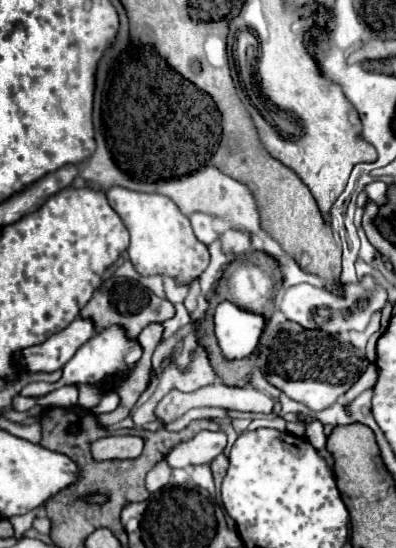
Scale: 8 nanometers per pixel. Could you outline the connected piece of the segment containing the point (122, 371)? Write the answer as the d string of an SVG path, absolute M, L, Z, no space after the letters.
M109 326L109 328L103 328L99 330L91 340L87 340L77 352L75 356L65 364L63 368L63 376L57 380L57 382L33 382L33 384L27 384L23 388L23 396L43 396L43 394L49 394L61 386L79 386L79 384L91 384L91 386L97 386L101 392L107 392L107 376L111 376L111 382L109 382L109 388L113 390L113 384L117 380L123 380L123 378L129 378L129 374L133 372L135 364L141 360L141 354L143 354L143 348L137 340L133 338L127 338L125 334L125 328L123 326Z

